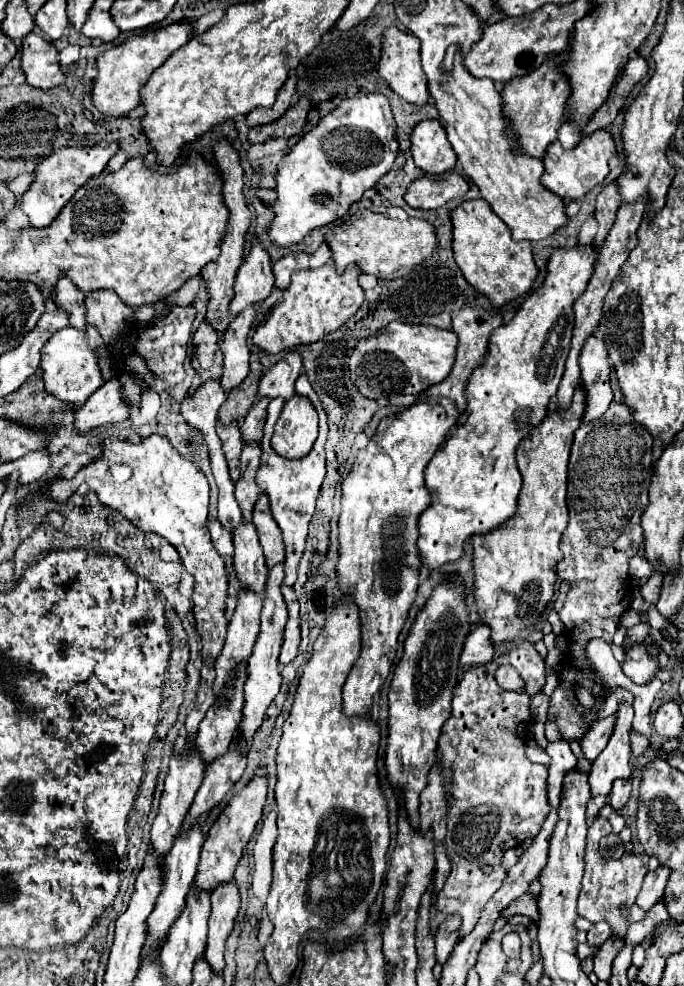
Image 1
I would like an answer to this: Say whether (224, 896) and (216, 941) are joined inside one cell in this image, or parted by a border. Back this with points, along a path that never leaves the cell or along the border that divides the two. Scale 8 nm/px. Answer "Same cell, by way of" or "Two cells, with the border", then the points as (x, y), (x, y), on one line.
Same cell, by way of (215, 934)

